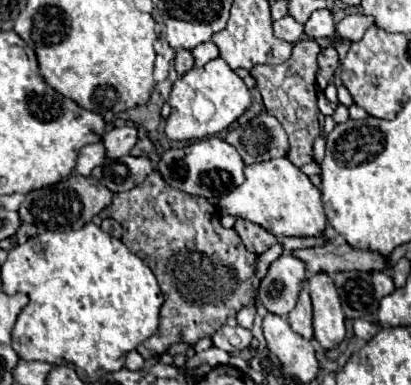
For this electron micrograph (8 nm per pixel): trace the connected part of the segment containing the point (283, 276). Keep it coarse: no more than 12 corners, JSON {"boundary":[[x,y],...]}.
{"boundary":[[281,254],[259,284],[257,298],[287,316],[305,282],[305,262]]}

